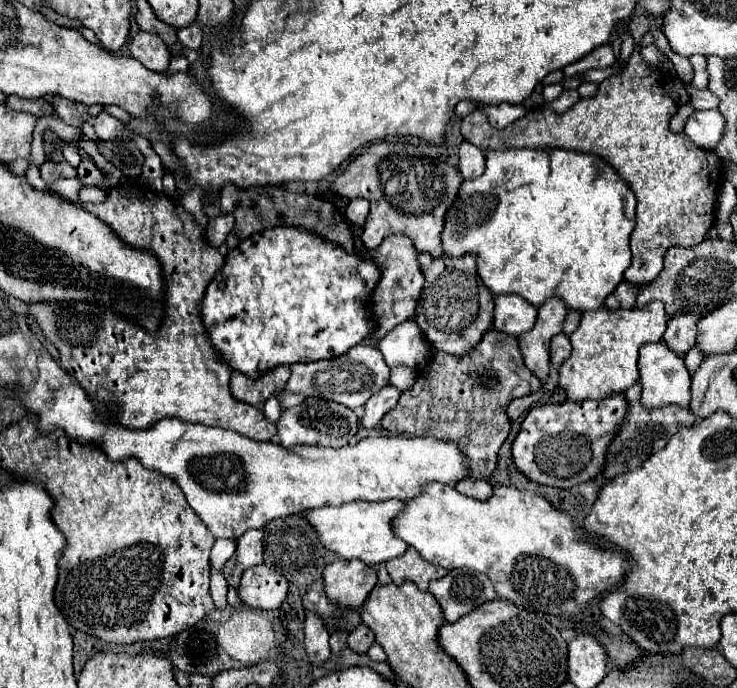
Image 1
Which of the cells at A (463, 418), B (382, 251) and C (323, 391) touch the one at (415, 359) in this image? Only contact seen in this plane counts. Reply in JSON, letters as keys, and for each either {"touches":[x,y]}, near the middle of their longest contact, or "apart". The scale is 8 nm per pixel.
{"A":{"touches":[426,361]},"B":{"touches":[394,326]},"C":{"touches":[382,355]}}

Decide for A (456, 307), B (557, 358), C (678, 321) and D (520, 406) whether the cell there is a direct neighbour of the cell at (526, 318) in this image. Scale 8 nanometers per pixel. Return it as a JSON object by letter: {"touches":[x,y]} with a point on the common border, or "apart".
{"A":{"touches":[492,312]},"B":"apart","C":"apart","D":"apart"}

